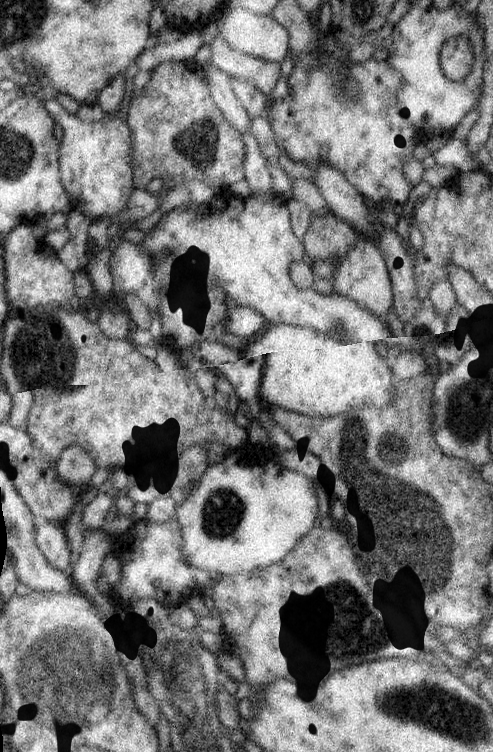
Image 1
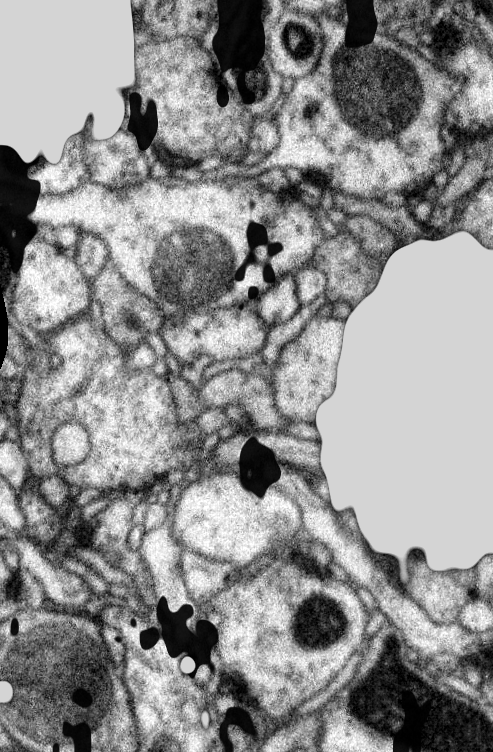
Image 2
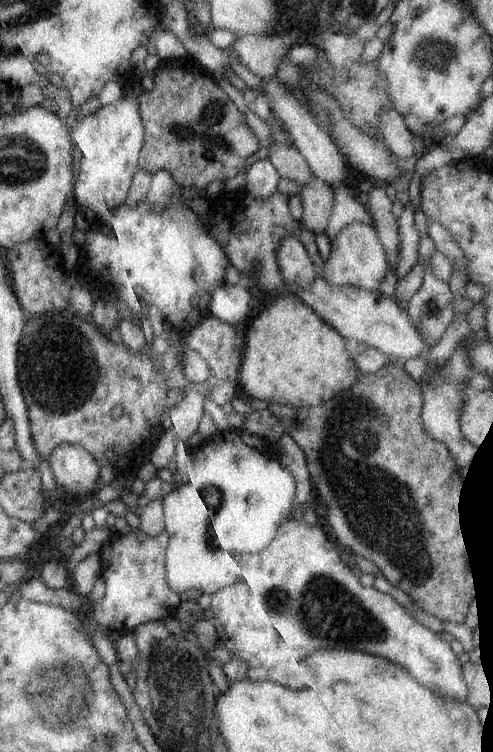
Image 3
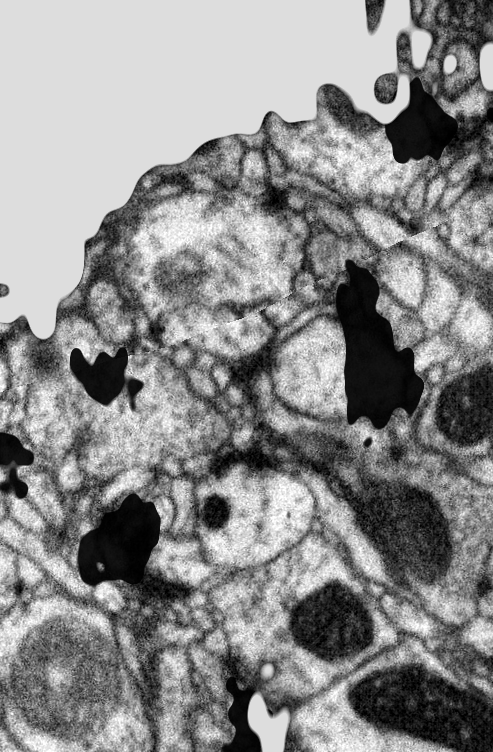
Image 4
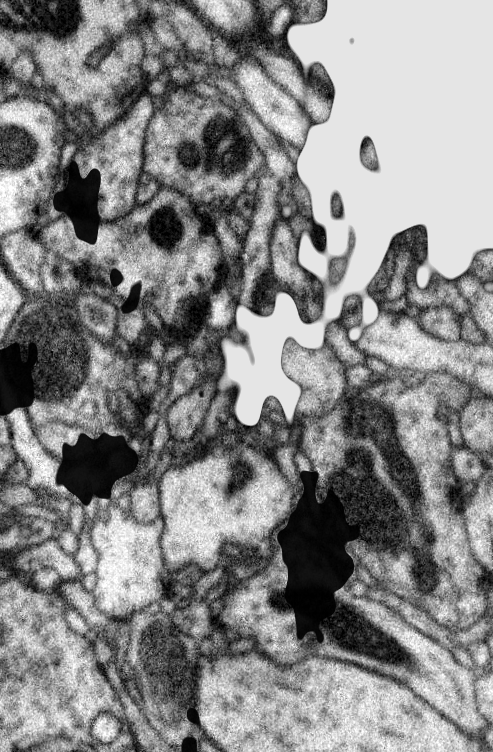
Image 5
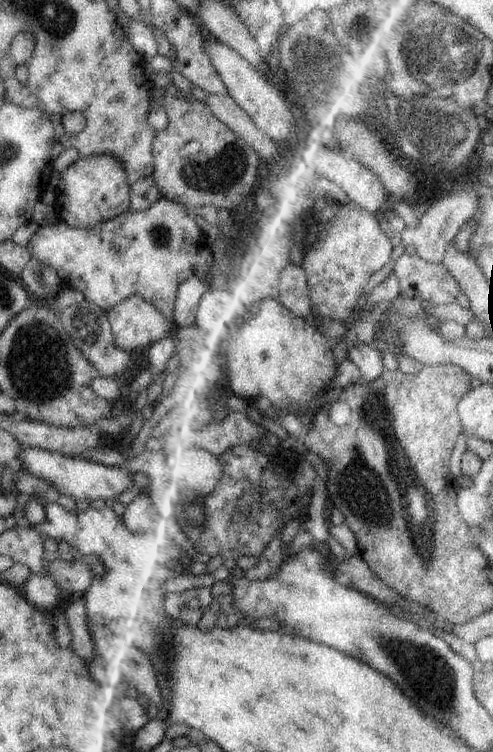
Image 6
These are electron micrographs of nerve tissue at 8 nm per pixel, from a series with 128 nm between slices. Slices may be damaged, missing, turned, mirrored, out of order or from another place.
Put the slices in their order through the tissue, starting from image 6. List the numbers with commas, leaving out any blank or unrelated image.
6, 5, 3, 1, 4, 2

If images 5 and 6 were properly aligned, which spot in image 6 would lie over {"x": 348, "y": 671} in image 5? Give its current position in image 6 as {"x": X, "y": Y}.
{"x": 351, "y": 663}

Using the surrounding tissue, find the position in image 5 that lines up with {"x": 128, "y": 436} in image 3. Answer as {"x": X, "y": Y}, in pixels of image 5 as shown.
{"x": 122, "y": 424}

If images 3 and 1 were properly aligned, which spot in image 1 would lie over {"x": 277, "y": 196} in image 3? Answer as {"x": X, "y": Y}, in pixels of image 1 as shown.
{"x": 271, "y": 210}

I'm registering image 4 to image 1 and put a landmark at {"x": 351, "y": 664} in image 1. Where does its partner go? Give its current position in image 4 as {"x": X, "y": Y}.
{"x": 350, "y": 662}

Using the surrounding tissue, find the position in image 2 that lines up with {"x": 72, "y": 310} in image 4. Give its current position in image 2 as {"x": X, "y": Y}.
{"x": 83, "y": 306}

